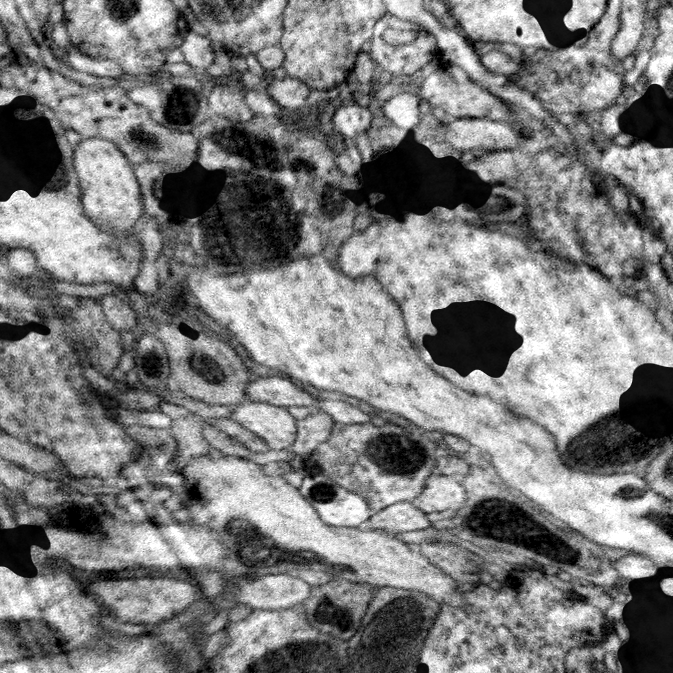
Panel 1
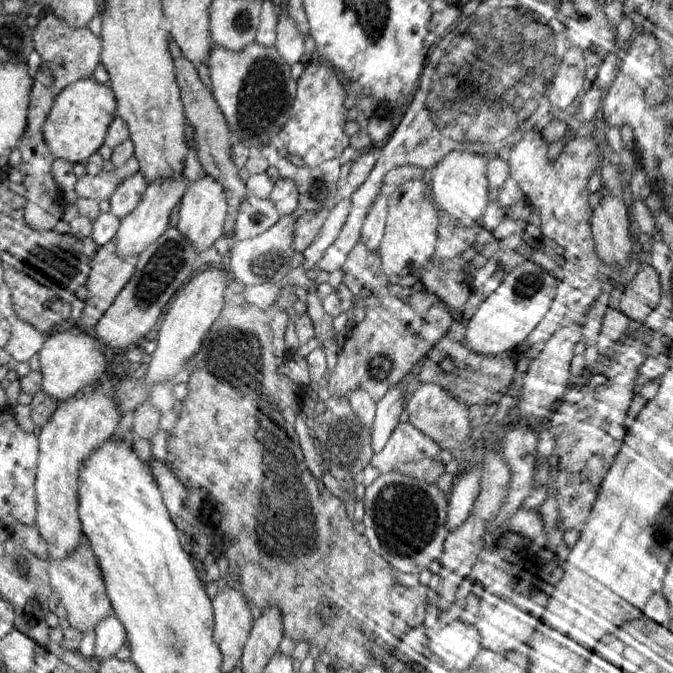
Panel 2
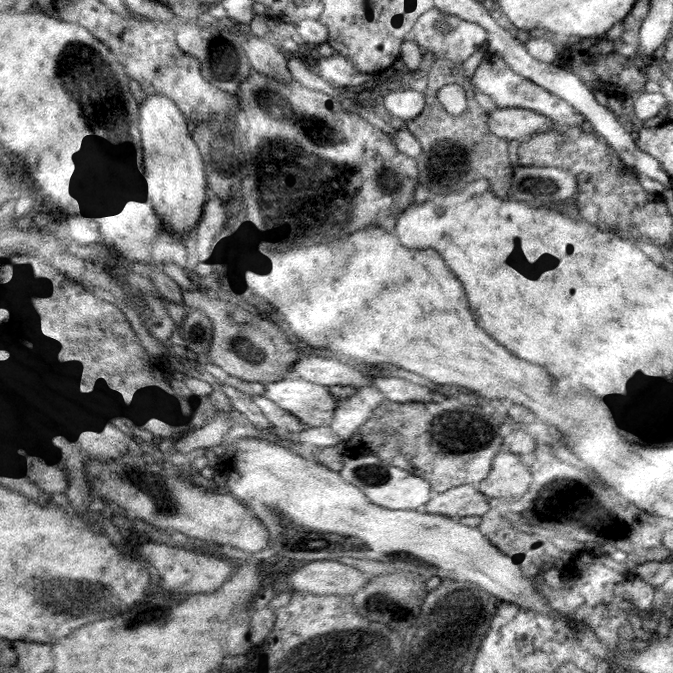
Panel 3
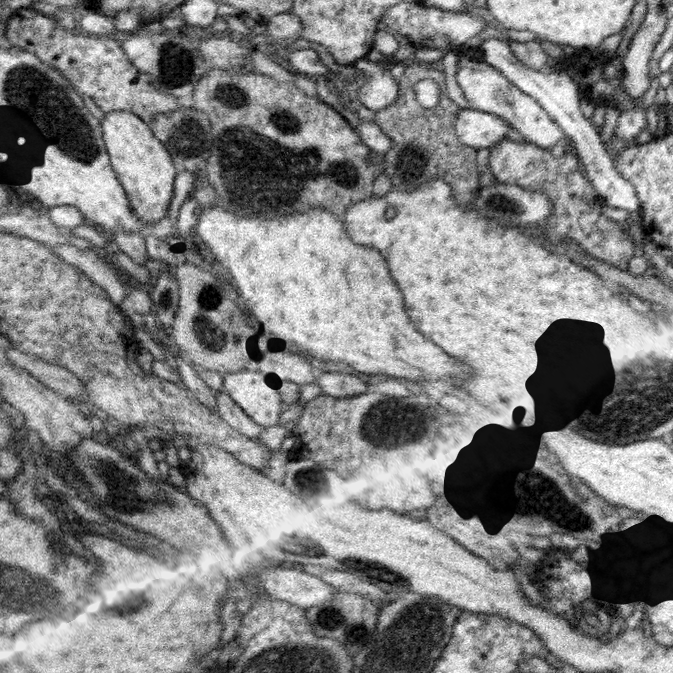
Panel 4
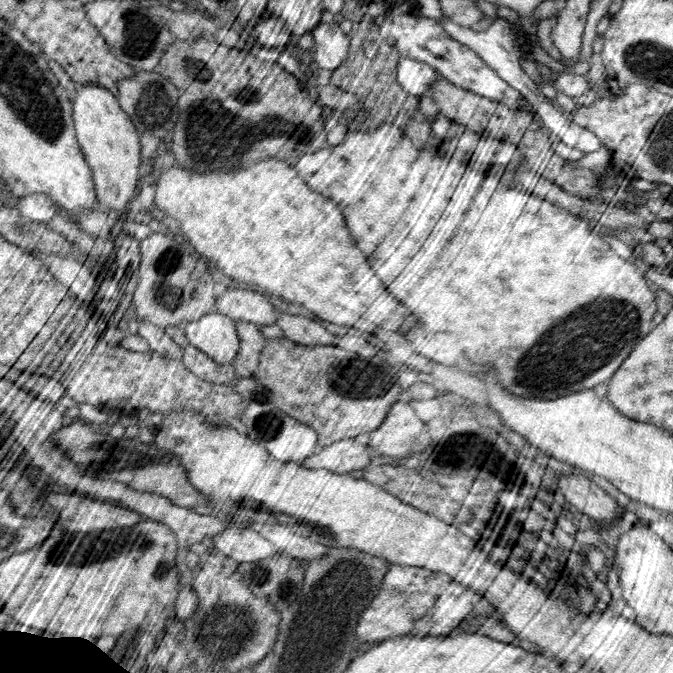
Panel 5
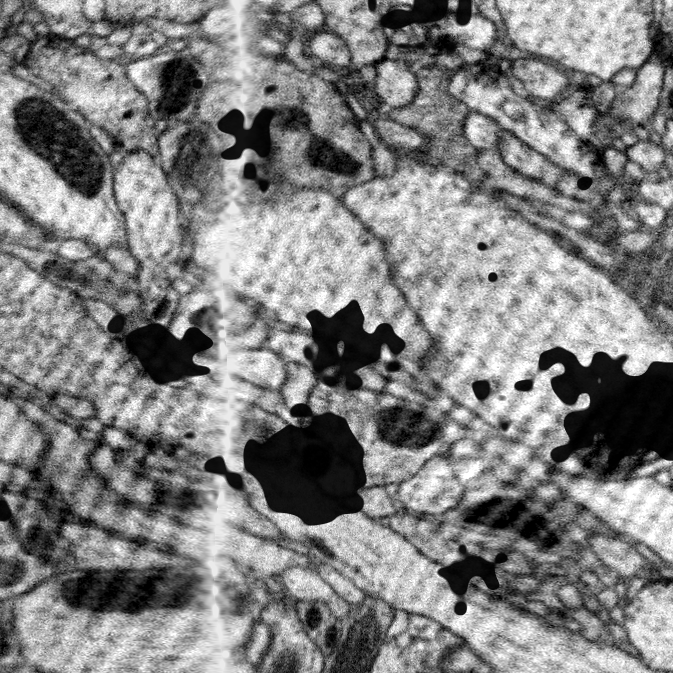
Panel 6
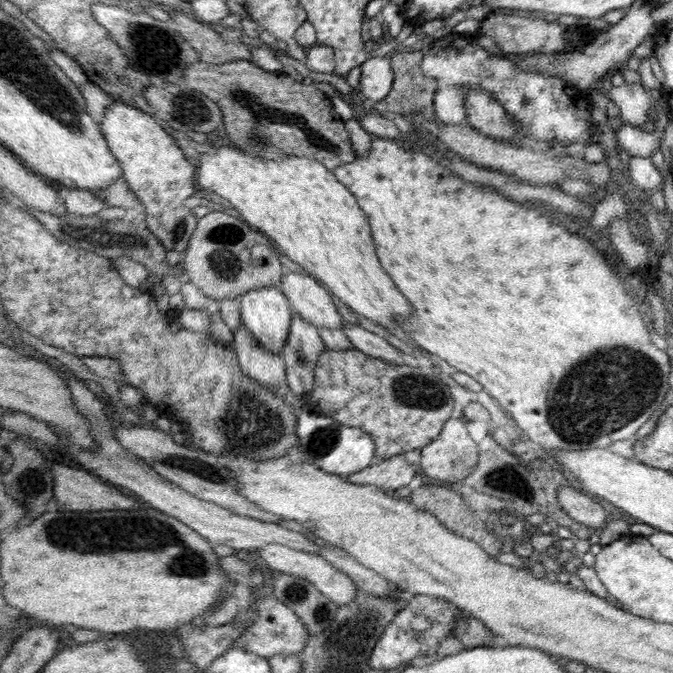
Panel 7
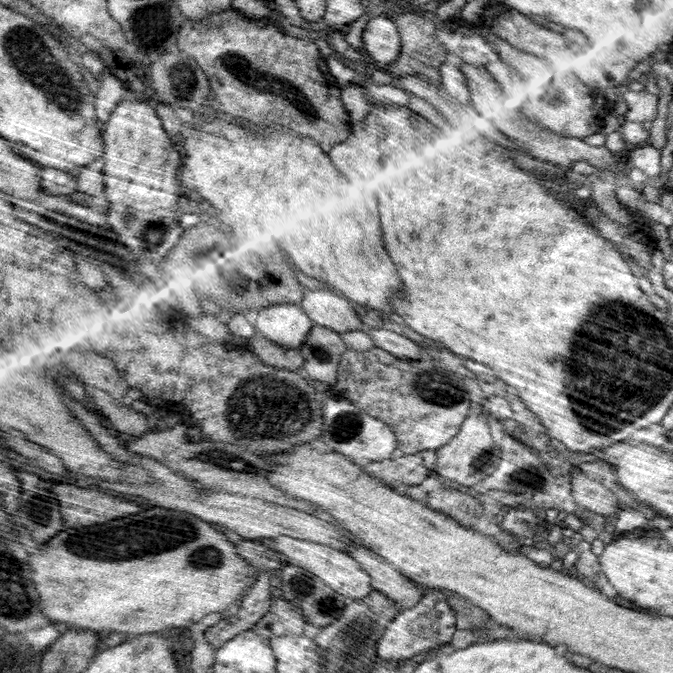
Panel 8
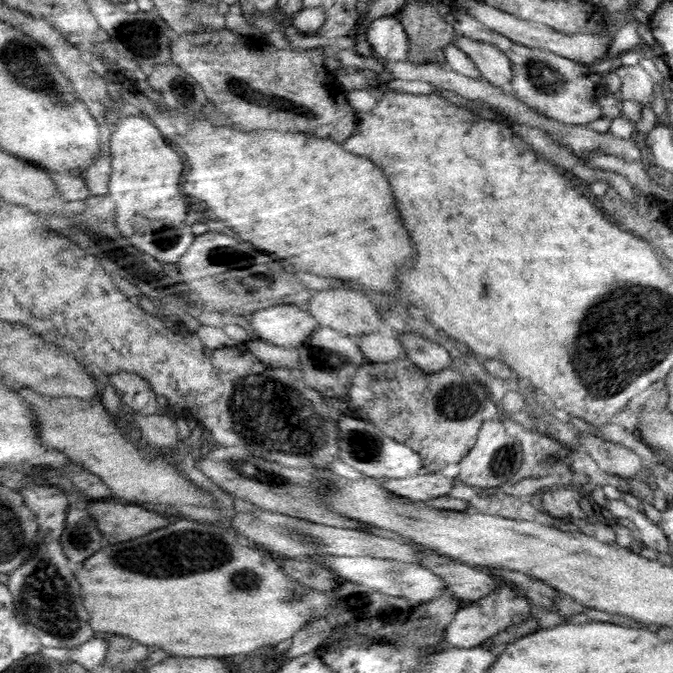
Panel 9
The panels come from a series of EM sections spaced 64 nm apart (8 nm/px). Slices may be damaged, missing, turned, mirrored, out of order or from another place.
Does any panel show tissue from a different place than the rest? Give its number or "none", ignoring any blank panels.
2

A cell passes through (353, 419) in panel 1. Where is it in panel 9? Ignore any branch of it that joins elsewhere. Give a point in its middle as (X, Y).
(429, 357)

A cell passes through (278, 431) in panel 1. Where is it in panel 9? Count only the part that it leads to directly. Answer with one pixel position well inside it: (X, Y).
(286, 326)

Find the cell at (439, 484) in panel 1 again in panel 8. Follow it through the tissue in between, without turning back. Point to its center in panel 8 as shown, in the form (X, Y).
(473, 456)

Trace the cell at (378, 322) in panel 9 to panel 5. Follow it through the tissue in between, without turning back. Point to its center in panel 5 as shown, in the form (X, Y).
(253, 305)

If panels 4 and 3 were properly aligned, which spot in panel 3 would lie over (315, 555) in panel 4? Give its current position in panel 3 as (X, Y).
(360, 550)

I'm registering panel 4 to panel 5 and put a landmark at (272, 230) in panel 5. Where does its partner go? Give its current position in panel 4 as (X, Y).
(320, 286)

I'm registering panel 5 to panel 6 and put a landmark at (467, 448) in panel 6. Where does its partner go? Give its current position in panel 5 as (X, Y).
(425, 391)

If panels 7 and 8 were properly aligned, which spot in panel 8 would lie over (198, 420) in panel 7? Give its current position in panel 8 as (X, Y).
(210, 409)

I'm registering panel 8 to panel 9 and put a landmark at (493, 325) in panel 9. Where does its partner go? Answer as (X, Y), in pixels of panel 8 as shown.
(470, 332)

